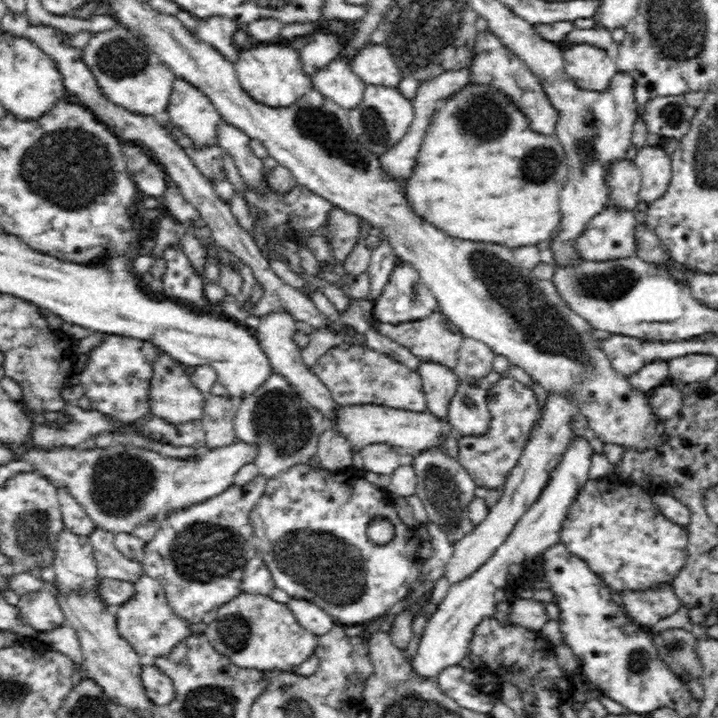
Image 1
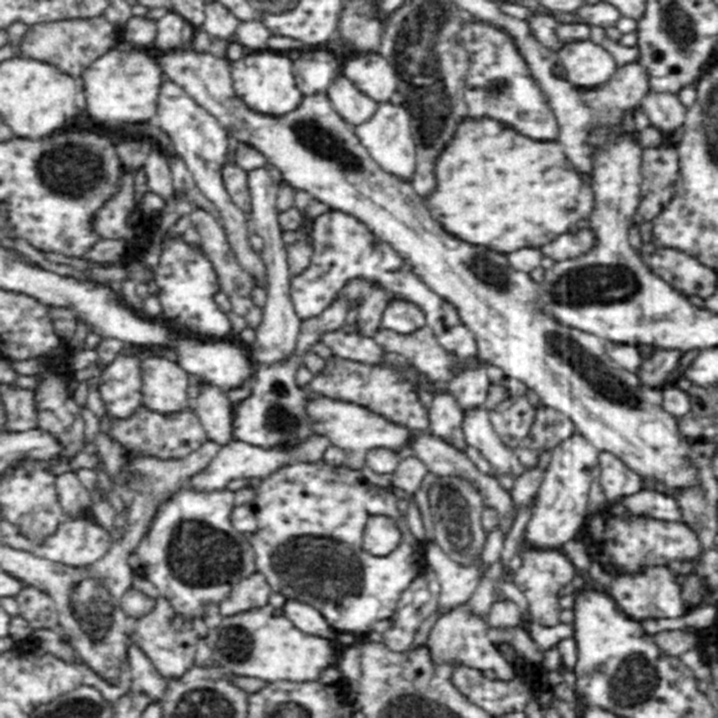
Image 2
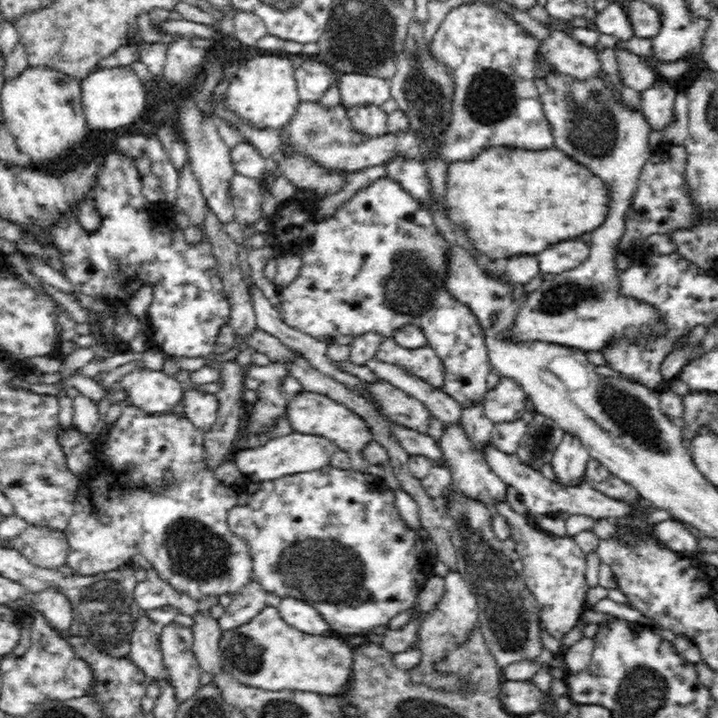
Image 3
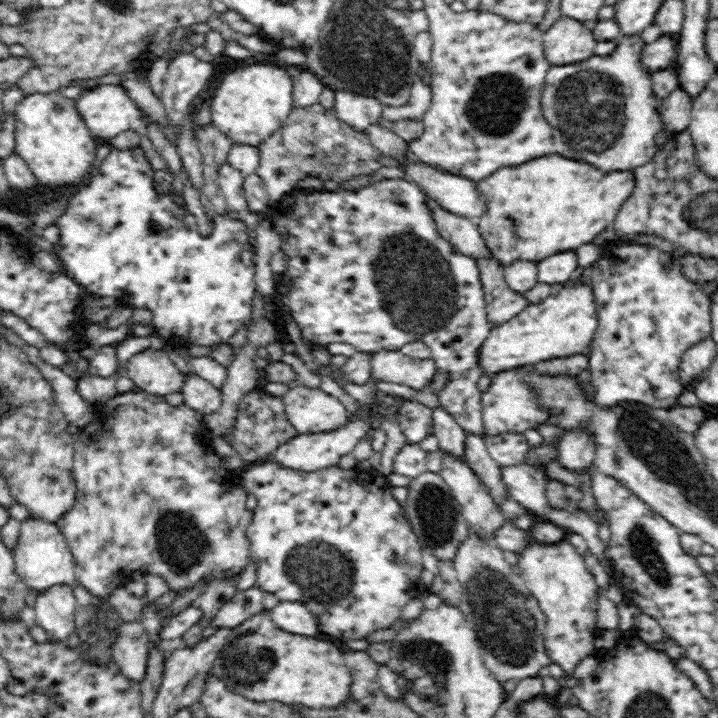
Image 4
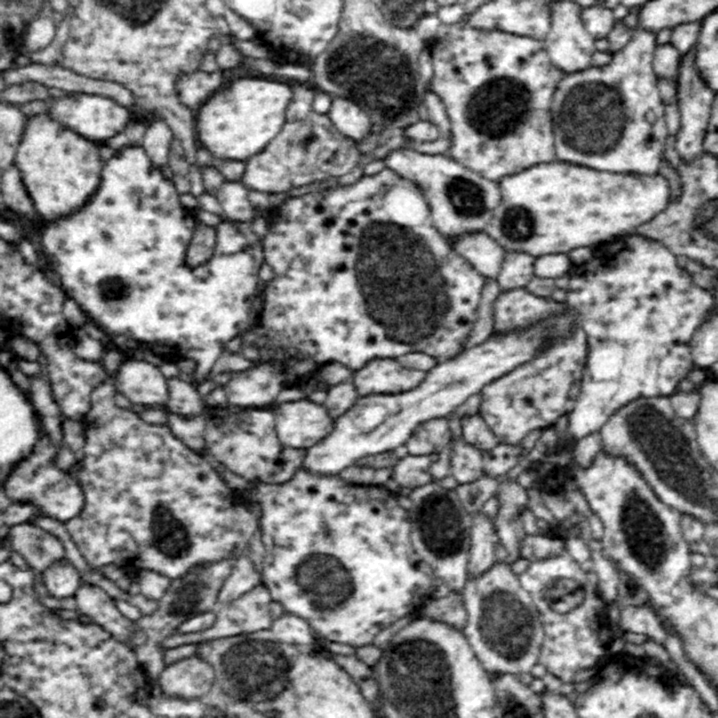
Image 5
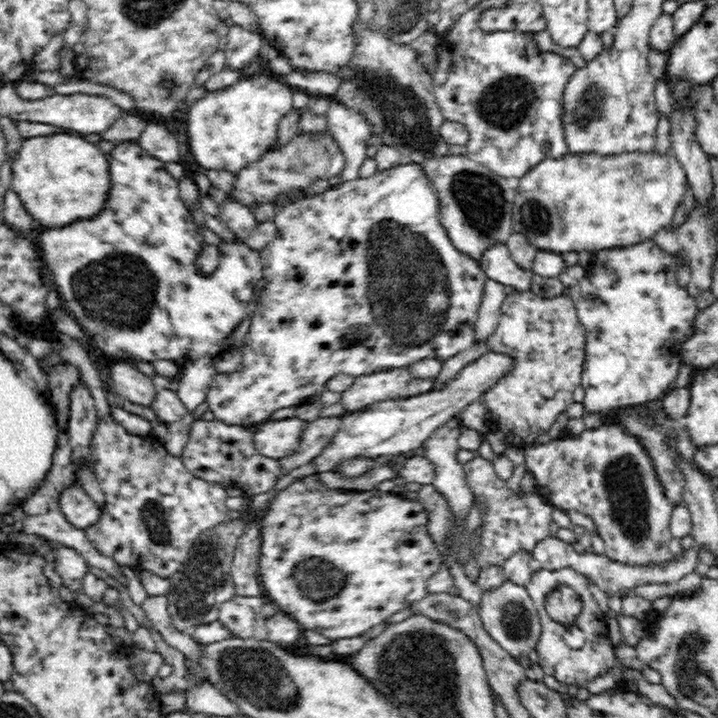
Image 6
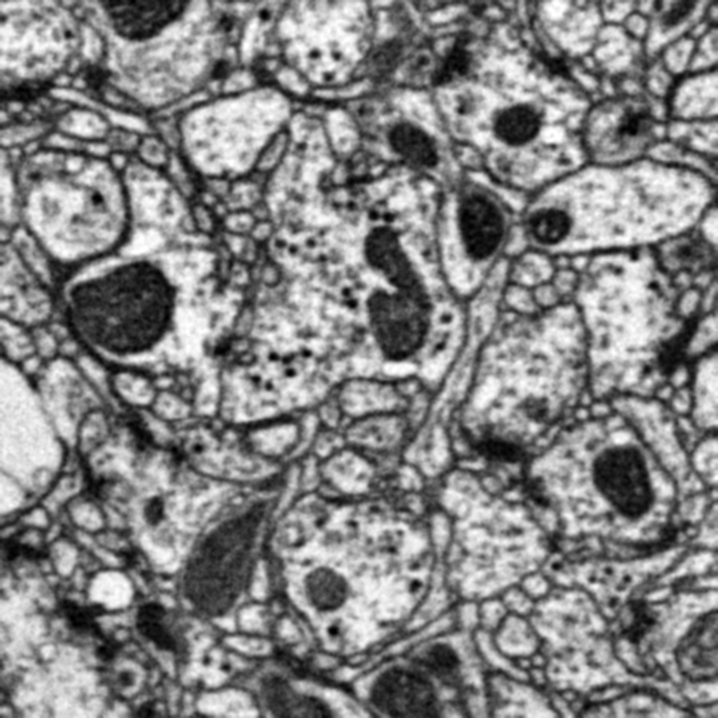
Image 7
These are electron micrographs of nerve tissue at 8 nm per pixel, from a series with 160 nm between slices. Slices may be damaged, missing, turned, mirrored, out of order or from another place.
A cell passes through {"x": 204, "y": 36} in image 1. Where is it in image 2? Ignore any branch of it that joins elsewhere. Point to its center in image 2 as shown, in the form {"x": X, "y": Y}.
{"x": 221, "y": 25}

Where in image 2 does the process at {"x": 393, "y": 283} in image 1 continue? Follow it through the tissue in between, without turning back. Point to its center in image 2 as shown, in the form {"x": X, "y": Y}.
{"x": 401, "y": 315}

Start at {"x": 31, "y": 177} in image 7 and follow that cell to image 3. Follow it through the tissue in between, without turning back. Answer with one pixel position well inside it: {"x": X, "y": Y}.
{"x": 44, "y": 108}

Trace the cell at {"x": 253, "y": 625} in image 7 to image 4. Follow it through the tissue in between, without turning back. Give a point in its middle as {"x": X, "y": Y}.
{"x": 244, "y": 605}

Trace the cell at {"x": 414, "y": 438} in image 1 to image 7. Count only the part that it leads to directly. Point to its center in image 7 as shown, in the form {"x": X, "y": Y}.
{"x": 278, "y": 439}

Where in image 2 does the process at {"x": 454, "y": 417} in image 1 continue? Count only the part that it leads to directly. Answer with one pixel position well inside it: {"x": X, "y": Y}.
{"x": 479, "y": 432}

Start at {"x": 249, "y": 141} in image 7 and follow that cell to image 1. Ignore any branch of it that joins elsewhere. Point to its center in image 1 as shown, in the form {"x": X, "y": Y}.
{"x": 274, "y": 74}

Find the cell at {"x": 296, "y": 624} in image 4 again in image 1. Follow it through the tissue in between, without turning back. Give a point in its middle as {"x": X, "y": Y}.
{"x": 314, "y": 619}

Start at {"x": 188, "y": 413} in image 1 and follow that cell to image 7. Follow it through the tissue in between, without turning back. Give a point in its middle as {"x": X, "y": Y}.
{"x": 135, "y": 389}

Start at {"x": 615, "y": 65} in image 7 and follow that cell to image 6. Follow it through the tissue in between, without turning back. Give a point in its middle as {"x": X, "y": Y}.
{"x": 601, "y": 12}

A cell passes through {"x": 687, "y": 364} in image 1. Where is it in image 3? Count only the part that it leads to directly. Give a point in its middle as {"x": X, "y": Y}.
{"x": 712, "y": 371}

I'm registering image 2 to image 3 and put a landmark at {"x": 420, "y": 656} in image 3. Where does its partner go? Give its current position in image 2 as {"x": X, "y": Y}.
{"x": 412, "y": 660}

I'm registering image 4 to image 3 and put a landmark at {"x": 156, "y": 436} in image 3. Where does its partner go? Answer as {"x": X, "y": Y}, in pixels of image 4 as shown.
{"x": 161, "y": 418}

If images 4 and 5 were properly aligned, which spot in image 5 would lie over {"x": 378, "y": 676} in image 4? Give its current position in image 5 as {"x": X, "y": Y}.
{"x": 378, "y": 678}

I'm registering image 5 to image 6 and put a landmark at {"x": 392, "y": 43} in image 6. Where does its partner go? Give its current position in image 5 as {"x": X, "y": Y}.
{"x": 387, "y": 45}

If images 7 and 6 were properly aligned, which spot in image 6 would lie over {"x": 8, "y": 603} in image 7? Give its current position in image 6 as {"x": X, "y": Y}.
{"x": 18, "y": 603}

